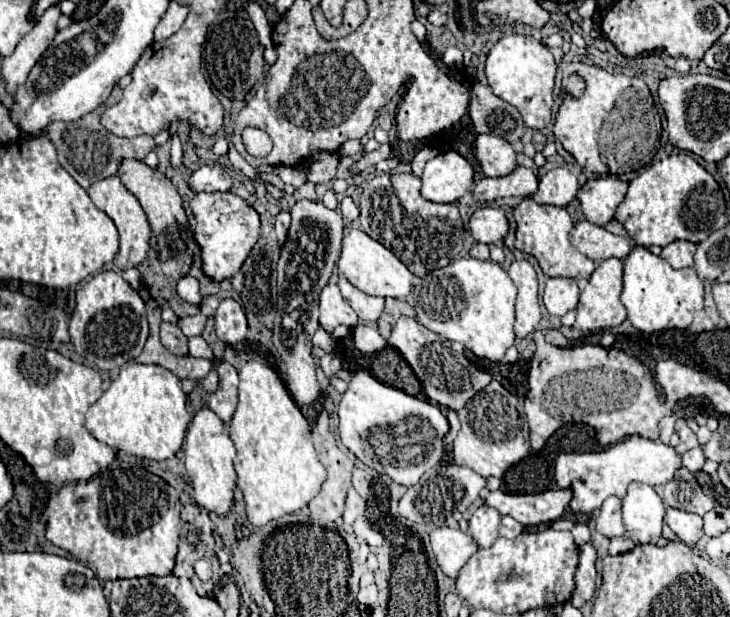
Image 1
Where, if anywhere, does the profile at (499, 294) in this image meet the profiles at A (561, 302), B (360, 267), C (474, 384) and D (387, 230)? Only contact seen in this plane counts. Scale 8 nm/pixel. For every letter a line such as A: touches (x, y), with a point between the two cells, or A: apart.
A: apart
B: touches (413, 288)
C: touches (432, 330)
D: touches (436, 268)

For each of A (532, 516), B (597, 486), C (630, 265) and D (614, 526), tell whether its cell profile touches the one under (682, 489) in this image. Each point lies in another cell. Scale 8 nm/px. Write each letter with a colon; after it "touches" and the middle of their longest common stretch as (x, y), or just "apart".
A: apart
B: touches (673, 475)
C: apart
D: apart

